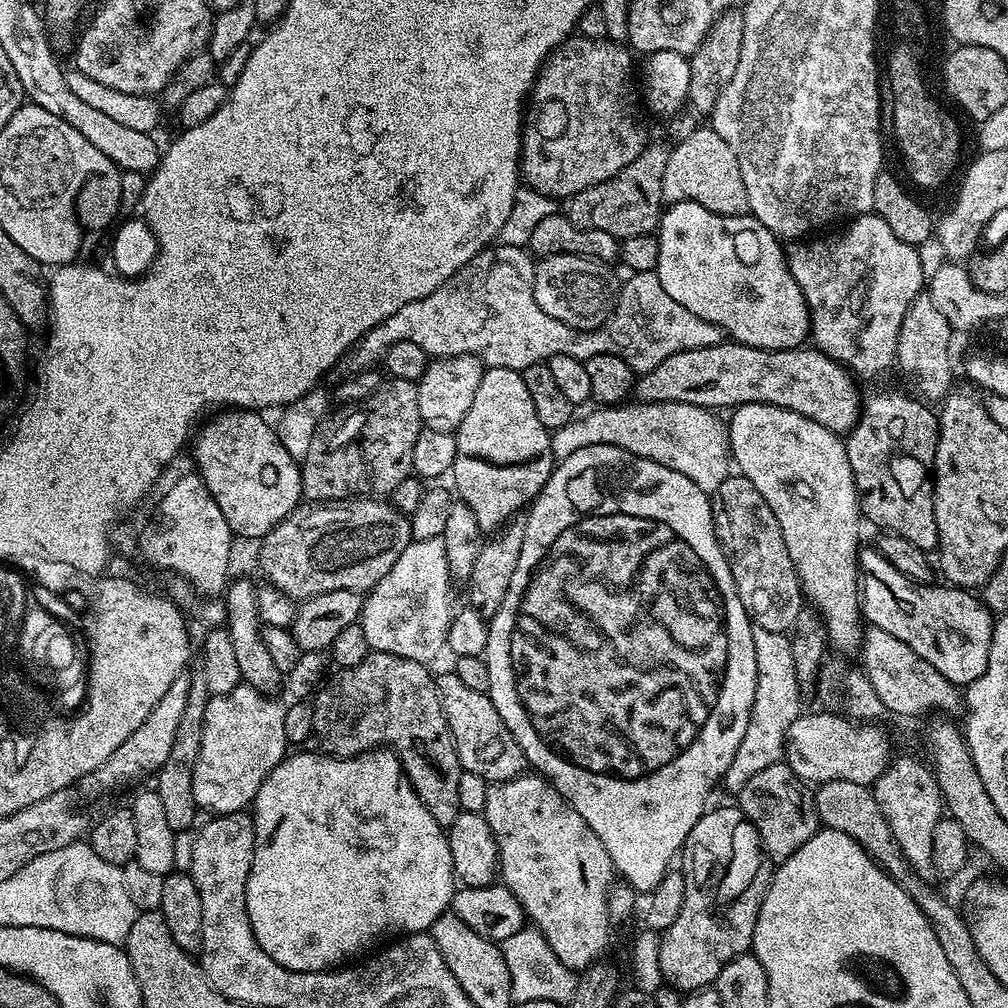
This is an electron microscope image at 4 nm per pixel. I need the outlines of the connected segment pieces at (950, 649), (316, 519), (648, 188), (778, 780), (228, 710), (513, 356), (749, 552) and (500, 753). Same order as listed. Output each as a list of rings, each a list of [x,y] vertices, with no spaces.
[[[872,546],[861,547],[858,559],[860,607],[869,625],[894,634],[898,642],[906,642],[914,654],[926,658],[952,684],[967,686],[982,678],[990,658],[994,616],[979,595],[955,586],[932,588],[917,584],[890,566]]]
[[[353,498],[327,502],[304,502],[278,522],[274,530],[262,537],[259,571],[264,571],[264,580],[297,602],[311,596],[326,594],[330,590],[354,590],[367,593],[375,584],[390,574],[390,566],[398,562],[398,554],[411,544],[412,521],[384,498]]]
[[[656,142],[649,143],[647,148],[630,162],[614,178],[598,182],[567,201],[566,215],[576,228],[593,228],[606,230],[606,234],[623,238],[637,236],[647,232],[655,233],[662,215],[662,174],[668,161],[669,149]]]
[[[779,762],[768,766],[766,770],[759,771],[758,774],[754,774],[738,793],[738,799],[740,799],[738,800],[738,807],[744,811],[745,818],[758,830],[760,843],[769,861],[779,862],[790,858],[790,854],[794,854],[794,850],[798,850],[798,846],[810,842],[810,838],[821,827],[813,793],[807,792],[807,790],[809,791],[805,781],[799,780],[794,775],[792,767],[787,762]]]
[[[243,682],[230,690],[230,694],[208,697],[202,726],[202,750],[198,750],[198,762],[194,766],[194,802],[197,809],[204,811],[205,808],[208,814],[243,812],[255,801],[258,786],[262,786],[270,770],[280,764],[290,748],[284,721],[285,705],[279,704],[276,698]]]
[[[497,243],[495,246],[489,246],[483,252],[479,252],[473,260],[466,262],[466,266],[462,266],[456,273],[451,276],[447,282],[434,290],[434,294],[426,294],[426,298],[418,298],[418,302],[408,302],[406,306],[402,306],[402,310],[398,310],[398,314],[390,314],[390,318],[386,318],[378,326],[374,326],[367,334],[361,338],[351,351],[347,353],[346,365],[347,371],[364,372],[367,368],[379,365],[384,359],[384,355],[390,350],[395,343],[398,342],[414,342],[420,346],[422,350],[428,353],[429,357],[439,358],[442,356],[477,356],[483,364],[488,368],[515,368],[523,370],[529,368],[531,364],[542,364],[555,356],[569,356],[575,360],[586,361],[595,356],[602,354],[610,354],[622,358],[628,363],[633,373],[643,374],[654,370],[654,366],[658,366],[658,362],[666,362],[666,358],[670,358],[670,354],[678,354],[682,350],[694,350],[695,348],[705,348],[706,346],[714,346],[715,344],[725,343],[726,337],[724,331],[720,329],[714,322],[706,322],[702,318],[698,318],[698,314],[690,314],[690,310],[686,310],[686,306],[681,306],[679,302],[674,302],[674,298],[670,298],[670,294],[666,294],[666,290],[662,290],[662,282],[657,278],[655,272],[633,272],[627,278],[628,281],[621,283],[618,288],[616,298],[616,309],[613,310],[608,321],[600,328],[595,328],[589,332],[583,332],[577,328],[566,326],[566,322],[558,322],[558,318],[550,318],[550,314],[546,314],[542,310],[542,306],[538,306],[538,302],[534,302],[532,297],[532,273],[534,271],[534,260],[524,248],[515,248],[509,244]]]
[[[732,474],[728,475],[726,482],[722,482],[718,498],[712,500],[716,537],[721,550],[726,554],[726,562],[730,562],[730,573],[734,574],[734,582],[738,586],[738,598],[742,598],[742,606],[746,606],[753,625],[788,634],[796,624],[801,608],[805,607],[806,597],[800,590],[800,579],[794,570],[794,562],[790,562],[790,550],[786,550],[786,541],[780,540],[782,526],[778,526],[778,518],[772,520],[774,516],[774,510],[770,510],[770,506],[732,508]]]
[[[452,670],[439,673],[436,689],[440,695],[444,717],[448,720],[452,737],[456,739],[463,771],[478,774],[489,782],[513,780],[525,771],[524,751],[518,746],[506,722],[502,722],[502,714],[494,710],[494,702],[487,692],[470,690],[470,686],[465,686],[462,678],[458,678]]]

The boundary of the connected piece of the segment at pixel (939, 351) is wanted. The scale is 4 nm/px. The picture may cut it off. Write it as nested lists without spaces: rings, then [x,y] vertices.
[[[927,294],[917,296],[902,320],[895,363],[906,375],[912,376],[917,390],[921,392],[919,395],[925,401],[943,401],[953,391],[952,336],[954,337],[954,330],[950,322],[946,322],[946,314],[942,314],[942,310],[934,306],[932,297]]]

